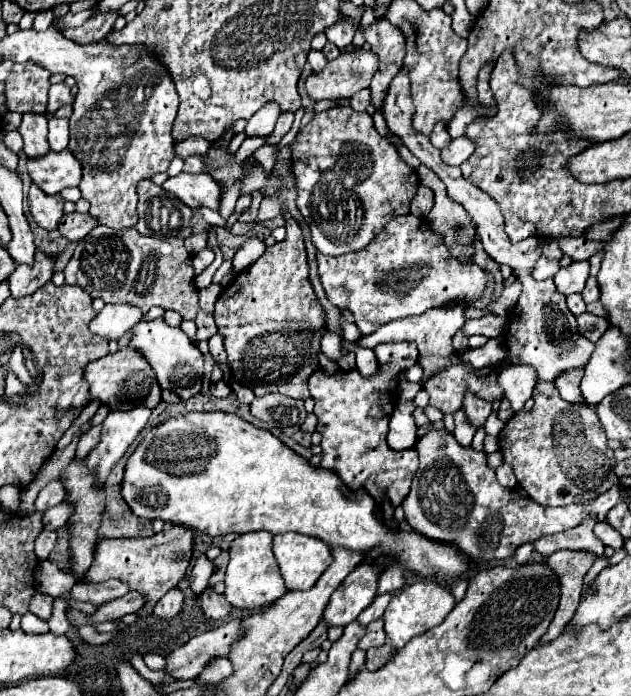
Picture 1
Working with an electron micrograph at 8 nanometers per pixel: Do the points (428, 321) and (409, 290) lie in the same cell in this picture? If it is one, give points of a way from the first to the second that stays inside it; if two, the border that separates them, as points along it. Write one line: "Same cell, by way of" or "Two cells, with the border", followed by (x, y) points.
Two cells, with the border (364, 335), (373, 334), (381, 326), (395, 320), (423, 314), (427, 310), (453, 304), (454, 301), (464, 301), (465, 304), (470, 305)

